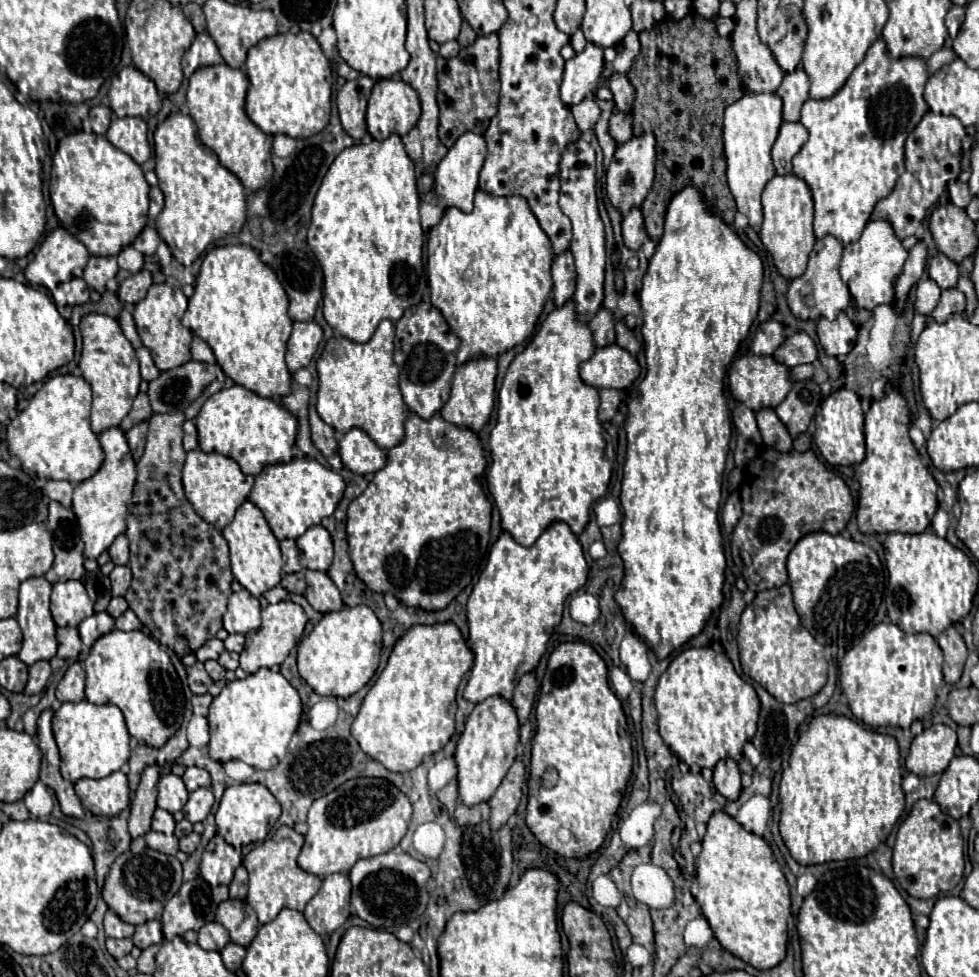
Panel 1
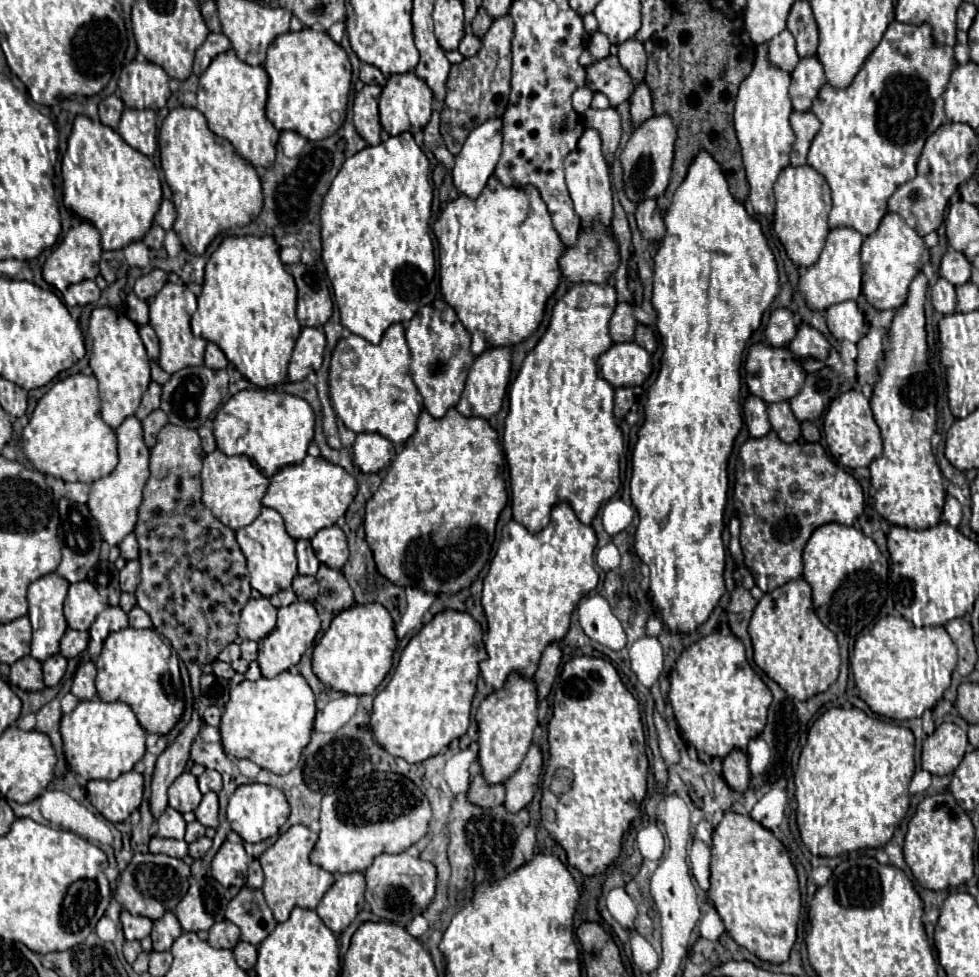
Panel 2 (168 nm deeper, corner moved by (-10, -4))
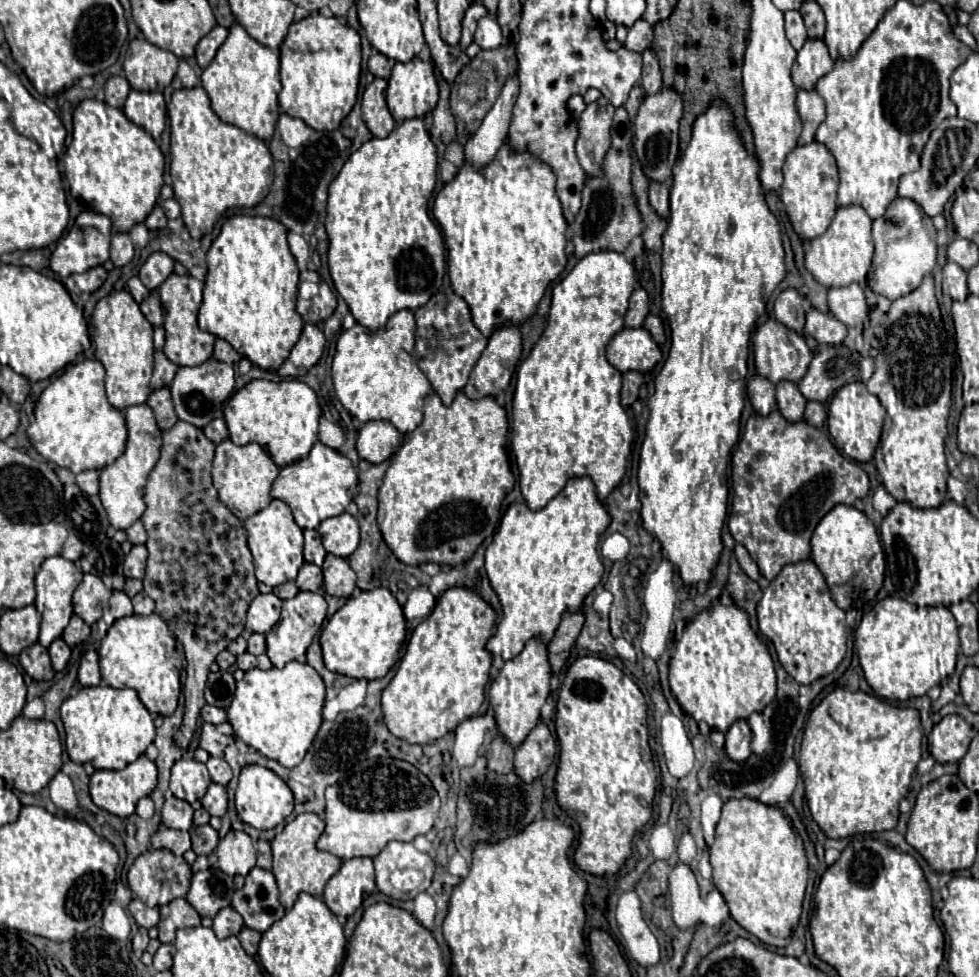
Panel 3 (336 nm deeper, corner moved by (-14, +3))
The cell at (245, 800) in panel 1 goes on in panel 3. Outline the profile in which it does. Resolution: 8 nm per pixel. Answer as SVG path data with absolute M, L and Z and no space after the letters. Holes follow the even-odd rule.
M246 765L240 773L240 783L236 789L236 811L238 817L256 827L256 829L272 829L282 823L294 809L294 795L290 787L270 769L262 765Z

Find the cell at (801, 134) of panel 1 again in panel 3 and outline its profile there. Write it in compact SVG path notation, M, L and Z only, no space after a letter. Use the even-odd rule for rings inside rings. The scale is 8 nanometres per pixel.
M800 89L798 91L798 99L796 99L796 107L798 107L798 113L802 117L802 123L804 123L804 129L802 129L802 135L800 135L800 145L806 145L810 141L814 141L814 135L816 135L816 129L818 125L824 121L826 113L824 113L824 101L822 97L816 93L816 89Z

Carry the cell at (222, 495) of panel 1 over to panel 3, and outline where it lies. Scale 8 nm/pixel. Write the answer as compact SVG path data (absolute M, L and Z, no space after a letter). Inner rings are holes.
M226 439L220 445L216 445L216 457L214 457L214 467L212 467L214 487L218 489L220 501L242 521L270 505L272 501L270 487L278 471L280 469L270 459L270 455L256 443L240 447L240 445L234 445L230 439Z

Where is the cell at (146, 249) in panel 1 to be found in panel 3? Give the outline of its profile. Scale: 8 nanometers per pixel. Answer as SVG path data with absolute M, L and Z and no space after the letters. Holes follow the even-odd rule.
M160 203L154 207L154 211L146 217L146 227L148 229L166 229L166 215L164 215L164 211L162 211L162 207L160 207Z

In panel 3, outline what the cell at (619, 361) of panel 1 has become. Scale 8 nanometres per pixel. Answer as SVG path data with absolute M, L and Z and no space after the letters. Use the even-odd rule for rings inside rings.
M624 327L620 333L612 337L606 347L608 361L618 371L650 371L660 361L660 349L652 335L644 329Z

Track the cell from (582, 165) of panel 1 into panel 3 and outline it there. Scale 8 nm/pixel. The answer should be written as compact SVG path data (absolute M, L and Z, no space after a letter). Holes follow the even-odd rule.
M600 97L598 101L590 103L578 117L580 135L576 141L576 155L582 169L590 177L598 177L602 173L600 167L606 151L610 149L610 127L614 111L614 105Z

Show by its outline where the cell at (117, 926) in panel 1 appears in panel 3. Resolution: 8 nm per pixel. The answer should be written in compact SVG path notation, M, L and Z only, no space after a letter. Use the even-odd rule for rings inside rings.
M132 899L132 903L128 905L132 917L136 919L136 923L144 929L150 929L150 927L156 927L158 921L160 921L160 911L158 907L148 907L146 903L142 903L140 899Z

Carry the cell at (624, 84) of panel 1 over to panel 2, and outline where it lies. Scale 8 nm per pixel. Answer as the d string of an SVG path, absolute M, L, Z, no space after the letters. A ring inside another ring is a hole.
M628 40L626 44L622 44L618 48L618 60L620 66L628 72L630 80L634 86L644 82L644 74L646 74L646 52L642 42L638 40Z

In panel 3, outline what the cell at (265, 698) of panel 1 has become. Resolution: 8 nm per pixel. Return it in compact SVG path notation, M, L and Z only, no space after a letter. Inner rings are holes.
M290 661L282 669L272 667L268 671L260 671L260 669L246 671L244 679L238 681L236 693L232 697L232 705L226 709L226 713L228 713L228 721L234 727L234 733L246 745L254 747L256 751L260 751L268 759L278 761L284 767L296 767L304 759L308 747L312 745L312 741L314 741L314 737L322 725L324 697L326 697L324 681L316 673L316 669L310 667L308 663L302 663L302 661Z

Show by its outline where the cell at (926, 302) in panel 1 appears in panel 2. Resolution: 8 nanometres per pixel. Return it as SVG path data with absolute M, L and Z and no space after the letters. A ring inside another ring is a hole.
M938 278L938 282L930 290L930 296L932 296L932 306L936 308L936 312L940 312L940 314L954 314L956 292L954 292L954 286L948 280Z

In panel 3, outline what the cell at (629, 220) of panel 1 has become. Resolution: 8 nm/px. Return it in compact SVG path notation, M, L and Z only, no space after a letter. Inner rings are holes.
M652 181L650 183L650 189L648 189L648 195L650 195L650 205L656 209L656 213L660 217L668 217L668 213L670 213L668 185L666 183L658 183L658 181Z

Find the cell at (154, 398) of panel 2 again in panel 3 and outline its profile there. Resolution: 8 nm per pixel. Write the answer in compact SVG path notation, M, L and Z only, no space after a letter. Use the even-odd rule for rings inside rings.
M162 349L156 351L154 355L154 377L152 377L152 389L160 389L172 383L174 375L178 371L178 365L174 365Z

